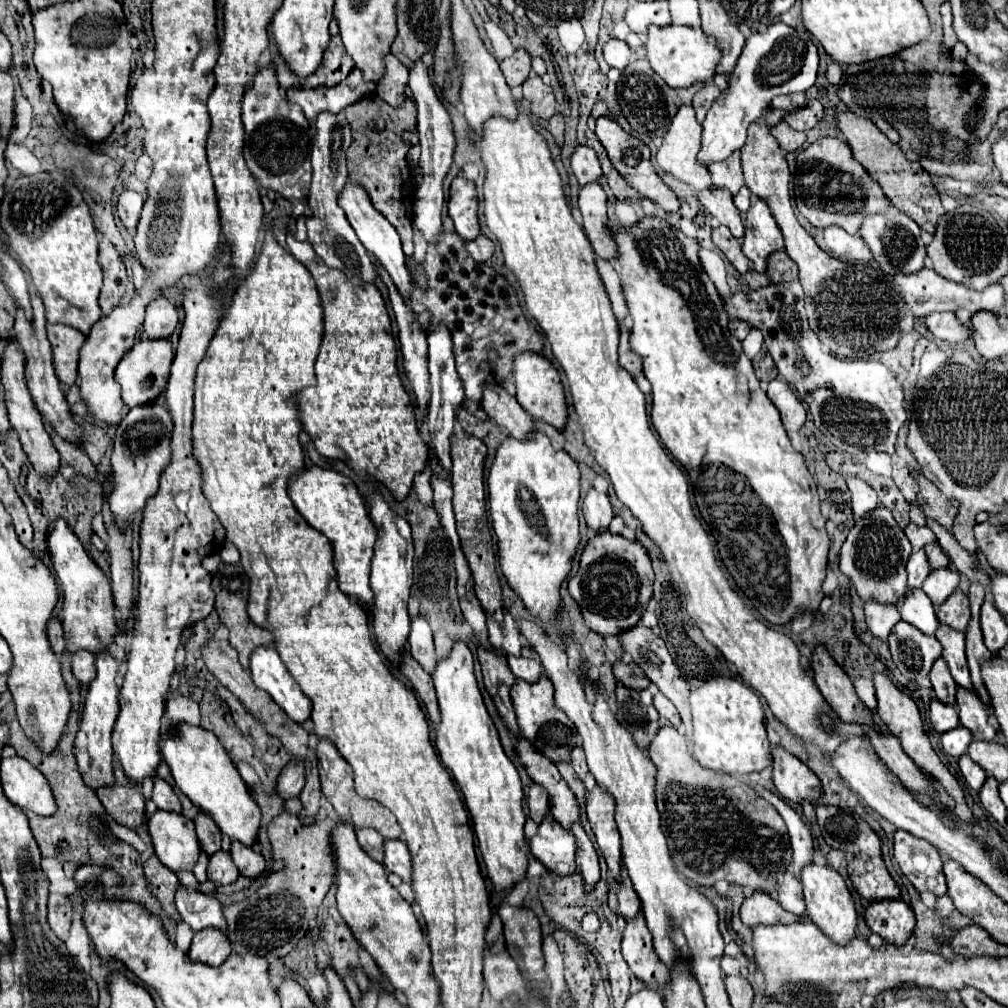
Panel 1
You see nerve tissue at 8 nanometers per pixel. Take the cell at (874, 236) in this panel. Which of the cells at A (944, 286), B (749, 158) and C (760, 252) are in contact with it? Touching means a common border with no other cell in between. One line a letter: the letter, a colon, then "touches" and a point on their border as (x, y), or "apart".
A: touches (908, 273)
B: touches (881, 269)
C: apart

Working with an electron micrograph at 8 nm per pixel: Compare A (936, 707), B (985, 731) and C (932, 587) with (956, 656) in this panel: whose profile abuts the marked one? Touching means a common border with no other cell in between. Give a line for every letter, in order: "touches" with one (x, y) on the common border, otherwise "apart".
A: apart
B: touches (965, 688)
C: apart

